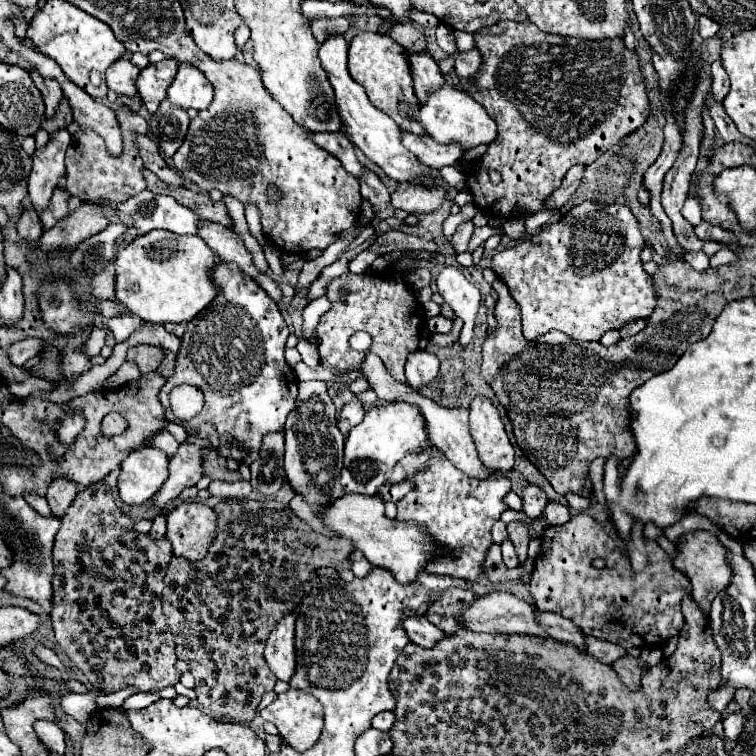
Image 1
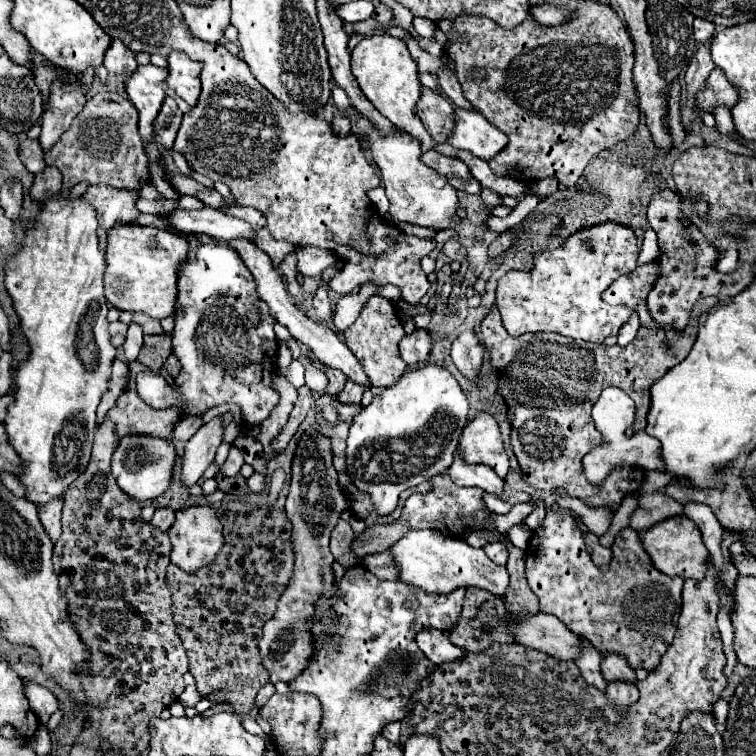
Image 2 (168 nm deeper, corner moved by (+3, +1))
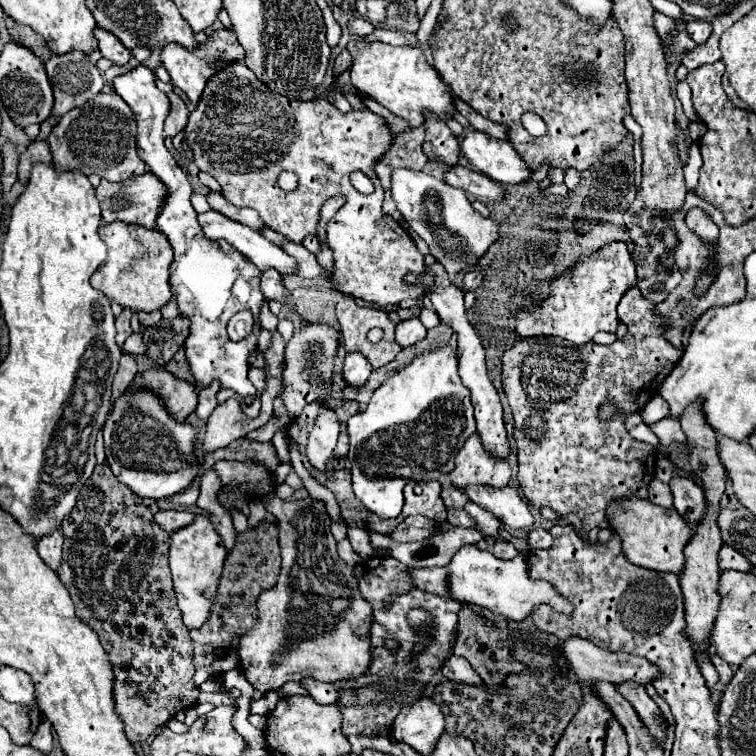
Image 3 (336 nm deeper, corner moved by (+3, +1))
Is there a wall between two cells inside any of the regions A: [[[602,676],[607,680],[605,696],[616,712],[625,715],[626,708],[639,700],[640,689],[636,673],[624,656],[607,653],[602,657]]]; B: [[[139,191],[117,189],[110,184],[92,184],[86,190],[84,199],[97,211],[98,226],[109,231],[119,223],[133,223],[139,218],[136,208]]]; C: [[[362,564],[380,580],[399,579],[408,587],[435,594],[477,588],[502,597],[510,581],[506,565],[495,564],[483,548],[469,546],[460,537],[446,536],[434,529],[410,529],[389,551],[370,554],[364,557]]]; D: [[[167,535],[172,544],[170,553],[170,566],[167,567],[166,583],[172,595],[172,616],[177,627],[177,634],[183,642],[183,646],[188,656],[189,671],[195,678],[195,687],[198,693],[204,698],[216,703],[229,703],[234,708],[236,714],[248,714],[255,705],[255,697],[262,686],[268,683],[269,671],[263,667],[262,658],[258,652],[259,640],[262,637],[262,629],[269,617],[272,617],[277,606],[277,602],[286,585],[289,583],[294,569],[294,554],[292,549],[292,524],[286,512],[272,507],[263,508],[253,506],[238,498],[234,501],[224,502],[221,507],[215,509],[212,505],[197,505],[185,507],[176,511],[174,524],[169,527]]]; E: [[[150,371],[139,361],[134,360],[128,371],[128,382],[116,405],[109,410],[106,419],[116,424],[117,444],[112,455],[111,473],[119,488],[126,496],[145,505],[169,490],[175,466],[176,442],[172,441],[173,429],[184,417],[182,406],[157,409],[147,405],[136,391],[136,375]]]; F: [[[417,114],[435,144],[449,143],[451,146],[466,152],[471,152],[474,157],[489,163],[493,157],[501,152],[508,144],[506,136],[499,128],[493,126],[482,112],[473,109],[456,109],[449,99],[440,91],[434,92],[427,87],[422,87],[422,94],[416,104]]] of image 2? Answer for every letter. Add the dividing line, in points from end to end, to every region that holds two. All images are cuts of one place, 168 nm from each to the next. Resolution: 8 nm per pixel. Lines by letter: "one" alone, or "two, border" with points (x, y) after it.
A: two, border (608, 683), (611, 680), (627, 680), (638, 684)
B: one
C: two, border (387, 552), (394, 559), (398, 578)
D: two, border (216, 509), (223, 544), (214, 559), (192, 573), (170, 564)
E: two, border (118, 438), (132, 432), (134, 434), (149, 434), (171, 439)
F: two, border (455, 108), (453, 110), (453, 131), (447, 138), (448, 141)

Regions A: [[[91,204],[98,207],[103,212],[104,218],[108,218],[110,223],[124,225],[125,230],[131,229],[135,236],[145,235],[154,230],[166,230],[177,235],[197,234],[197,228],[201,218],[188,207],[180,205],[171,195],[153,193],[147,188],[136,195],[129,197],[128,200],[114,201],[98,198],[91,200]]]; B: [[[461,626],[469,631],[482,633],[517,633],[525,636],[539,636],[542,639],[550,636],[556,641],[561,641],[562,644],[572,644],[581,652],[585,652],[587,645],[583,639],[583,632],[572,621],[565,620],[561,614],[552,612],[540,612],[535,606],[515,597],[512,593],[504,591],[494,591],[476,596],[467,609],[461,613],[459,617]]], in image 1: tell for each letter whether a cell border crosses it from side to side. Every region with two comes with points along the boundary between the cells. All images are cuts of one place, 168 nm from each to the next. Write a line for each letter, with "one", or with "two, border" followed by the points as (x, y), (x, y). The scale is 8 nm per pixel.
A: one
B: two, border (536, 609), (534, 611), (534, 619), (547, 635)

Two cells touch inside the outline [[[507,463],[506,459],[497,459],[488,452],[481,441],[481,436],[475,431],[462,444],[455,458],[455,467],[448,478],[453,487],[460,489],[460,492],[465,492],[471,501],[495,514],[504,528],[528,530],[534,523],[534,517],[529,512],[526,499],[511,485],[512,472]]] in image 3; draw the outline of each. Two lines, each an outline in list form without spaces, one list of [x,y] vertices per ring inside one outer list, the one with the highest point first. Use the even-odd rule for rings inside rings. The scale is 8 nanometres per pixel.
[[[475,431],[462,444],[455,458],[455,467],[448,476],[453,487],[461,489],[467,485],[505,487],[511,484],[512,472],[506,459],[497,459],[487,451],[481,436]]]
[[[511,484],[505,487],[467,485],[460,492],[495,514],[506,529],[528,530],[534,523],[526,499]]]

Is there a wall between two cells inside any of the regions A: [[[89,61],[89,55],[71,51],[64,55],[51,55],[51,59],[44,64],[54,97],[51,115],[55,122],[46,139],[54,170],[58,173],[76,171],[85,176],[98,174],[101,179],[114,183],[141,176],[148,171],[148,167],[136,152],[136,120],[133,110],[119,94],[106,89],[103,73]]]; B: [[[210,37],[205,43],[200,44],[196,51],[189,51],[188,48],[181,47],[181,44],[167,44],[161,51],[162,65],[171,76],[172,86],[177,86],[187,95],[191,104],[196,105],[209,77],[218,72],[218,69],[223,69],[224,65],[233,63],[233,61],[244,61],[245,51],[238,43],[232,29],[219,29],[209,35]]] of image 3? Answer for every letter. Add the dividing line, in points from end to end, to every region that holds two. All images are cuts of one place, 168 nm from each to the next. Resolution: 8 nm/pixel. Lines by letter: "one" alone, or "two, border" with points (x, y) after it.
A: two, border (105, 89), (79, 107), (73, 107), (55, 121)
B: one

